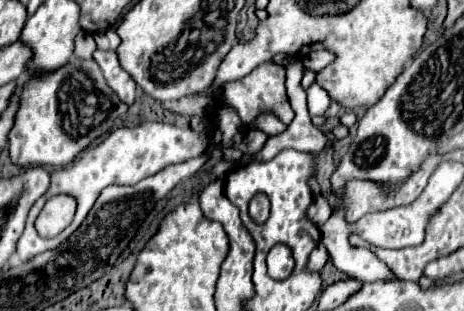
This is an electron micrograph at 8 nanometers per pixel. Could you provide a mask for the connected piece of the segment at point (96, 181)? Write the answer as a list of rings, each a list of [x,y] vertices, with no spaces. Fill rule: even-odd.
[[[143,122],[143,124],[133,126],[133,128],[117,128],[117,130],[113,130],[103,142],[99,142],[93,148],[83,150],[73,160],[71,166],[53,170],[49,190],[45,192],[45,196],[39,198],[39,204],[33,206],[33,214],[29,214],[25,232],[21,234],[21,238],[17,242],[17,254],[19,254],[19,258],[23,262],[29,262],[37,254],[47,252],[47,250],[53,250],[63,240],[67,240],[81,226],[81,222],[85,220],[87,212],[91,210],[93,202],[97,200],[97,196],[99,196],[99,192],[103,188],[107,188],[111,184],[123,184],[123,186],[137,184],[139,180],[157,174],[159,170],[163,170],[169,164],[177,164],[177,162],[185,162],[189,158],[201,156],[207,150],[207,144],[209,142],[207,142],[207,136],[205,134],[199,134],[195,130],[185,130],[185,128],[179,128],[179,126],[173,126],[173,124],[163,124],[163,122]],[[59,192],[61,194],[75,196],[77,198],[77,210],[79,212],[75,214],[73,222],[59,236],[55,236],[55,238],[41,238],[37,234],[33,222],[35,222],[37,214],[41,212],[45,200],[51,198],[51,196],[55,196],[55,194],[59,194]]]

